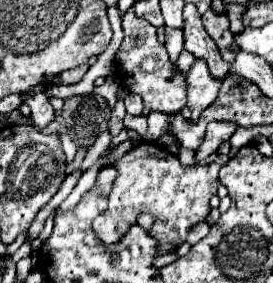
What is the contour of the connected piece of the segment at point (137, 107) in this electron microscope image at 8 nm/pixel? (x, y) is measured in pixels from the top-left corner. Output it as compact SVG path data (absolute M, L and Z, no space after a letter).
M128 94L124 100L127 113L141 115L144 109L142 98L137 94Z

